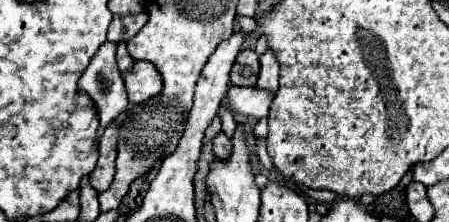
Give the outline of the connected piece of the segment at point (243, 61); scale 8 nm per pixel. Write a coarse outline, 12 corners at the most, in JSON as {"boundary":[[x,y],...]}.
{"boundary":[[242,49],[230,71],[232,85],[252,87],[260,61],[256,51]]}

